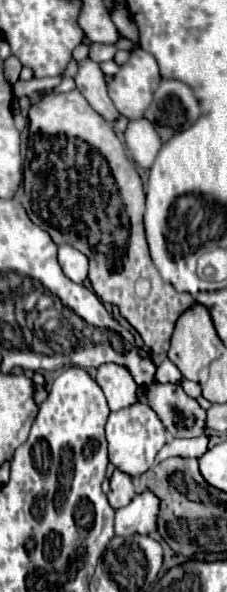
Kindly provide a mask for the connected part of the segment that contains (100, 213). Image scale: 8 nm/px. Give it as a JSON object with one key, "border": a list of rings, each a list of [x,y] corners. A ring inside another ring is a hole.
{"border":[[[69,91],[69,93],[59,93],[59,95],[53,95],[53,93],[45,93],[41,97],[41,101],[37,105],[31,105],[29,109],[29,145],[51,145],[47,149],[47,165],[43,167],[43,155],[33,155],[31,159],[27,159],[27,165],[25,165],[25,171],[23,171],[23,207],[29,215],[29,219],[39,225],[43,231],[47,231],[53,239],[53,243],[57,245],[63,245],[63,243],[69,243],[71,247],[79,249],[83,255],[87,255],[89,259],[89,281],[91,281],[91,287],[93,291],[97,291],[97,297],[103,301],[103,303],[109,303],[109,305],[117,305],[119,307],[119,313],[139,331],[141,339],[145,341],[145,347],[153,353],[153,355],[165,355],[169,351],[169,341],[171,341],[171,333],[173,333],[173,327],[175,327],[175,319],[193,303],[193,297],[187,295],[187,293],[179,293],[173,285],[165,283],[157,271],[157,267],[153,265],[151,261],[151,255],[149,255],[149,247],[147,247],[147,239],[145,239],[145,229],[143,229],[143,213],[145,213],[145,193],[143,193],[143,183],[141,183],[141,177],[139,173],[135,171],[135,165],[127,159],[125,155],[125,147],[123,143],[119,141],[119,137],[115,135],[113,131],[113,125],[107,123],[89,103],[87,99],[77,91]]]}

